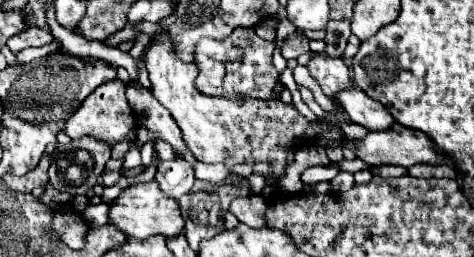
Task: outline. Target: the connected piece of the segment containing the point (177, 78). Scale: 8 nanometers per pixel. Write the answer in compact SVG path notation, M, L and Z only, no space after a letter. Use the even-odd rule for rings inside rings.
M161 35L159 41L147 49L145 63L153 95L173 115L183 133L183 141L193 151L195 159L203 163L223 165L249 163L253 171L261 173L263 177L273 173L273 177L279 179L283 175L287 161L291 161L295 153L295 139L305 137L303 131L311 125L297 113L293 105L285 105L279 99L225 99L199 93L191 83L197 77L195 63L181 63L175 53L171 53L171 45L167 45L167 35Z

